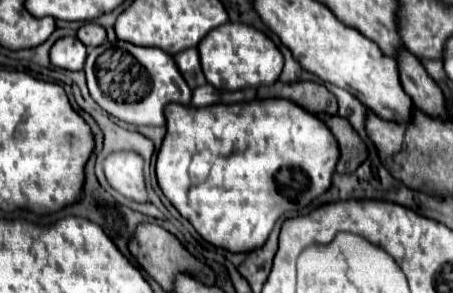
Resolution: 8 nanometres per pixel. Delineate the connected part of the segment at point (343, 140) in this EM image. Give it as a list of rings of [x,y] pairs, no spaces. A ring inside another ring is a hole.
[[[321,114],[319,118],[325,122],[325,126],[329,126],[331,134],[337,138],[337,144],[341,148],[341,158],[339,158],[339,164],[337,164],[337,172],[339,174],[355,172],[359,168],[359,164],[367,158],[367,148],[365,148],[363,140],[359,138],[359,134],[341,116]]]

